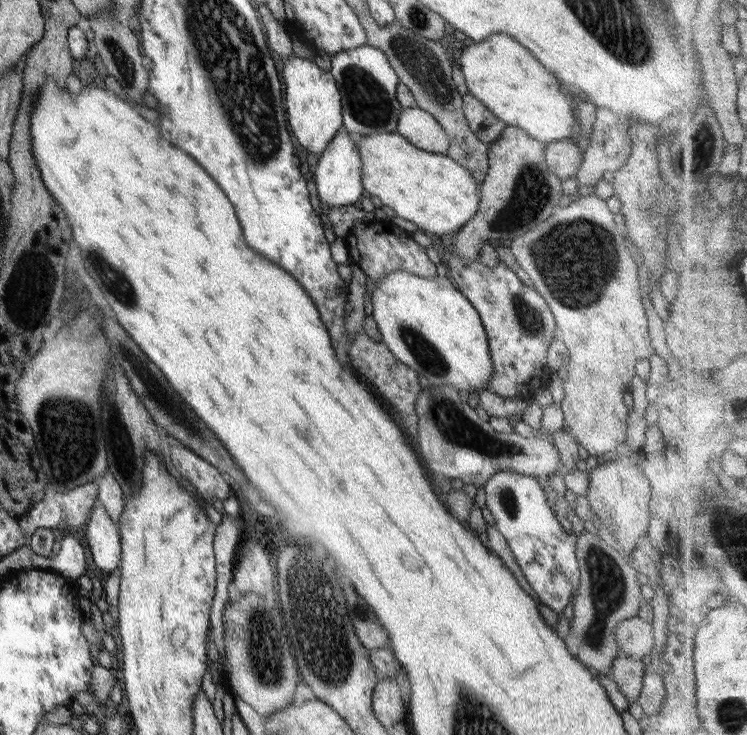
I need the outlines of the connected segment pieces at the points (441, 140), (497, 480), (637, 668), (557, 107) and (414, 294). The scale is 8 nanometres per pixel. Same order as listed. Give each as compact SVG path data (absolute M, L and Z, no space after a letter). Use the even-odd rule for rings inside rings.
M420 107L403 108L399 116L397 132L419 149L446 155L449 138L438 121Z
M502 470L488 479L484 486L486 506L496 524L494 528L507 540L524 578L538 594L540 603L562 614L573 601L579 588L580 569L574 553L577 537L564 531L554 515L555 505L540 482L512 470Z
M618 654L613 660L611 678L616 681L618 689L628 699L628 704L639 700L644 668L651 662L651 660L635 659L622 654Z
M494 33L490 38L462 49L460 70L464 75L469 94L482 102L496 118L507 126L522 128L541 143L551 143L572 136L576 122L575 102L560 92L560 84L527 48L511 36Z
M404 269L392 271L376 283L372 303L372 317L377 323L382 342L399 362L412 368L418 376L424 376L431 386L449 384L456 387L462 396L467 396L471 391L480 393L486 390L488 381L494 377L488 338L478 312L448 276L422 278Z

